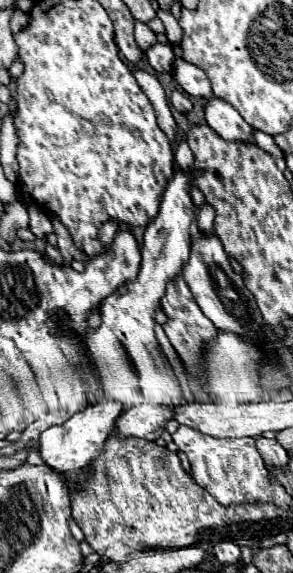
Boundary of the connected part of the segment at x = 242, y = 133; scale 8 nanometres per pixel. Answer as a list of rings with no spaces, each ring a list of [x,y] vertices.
[[[222,99],[208,101],[206,123],[214,133],[224,137],[226,141],[252,141],[256,131],[242,119],[242,115],[230,103]]]

